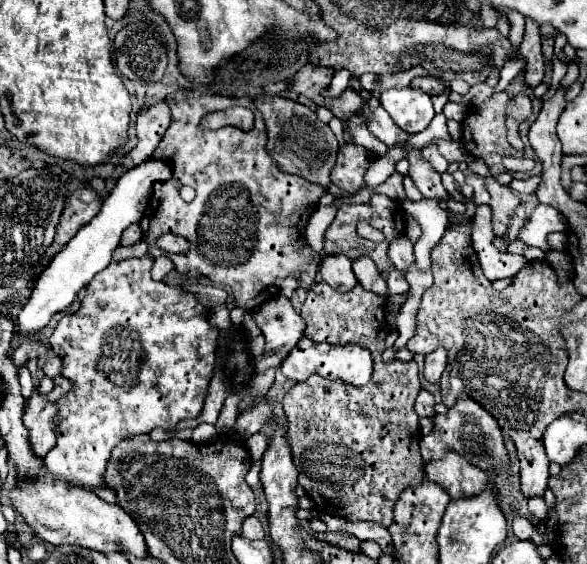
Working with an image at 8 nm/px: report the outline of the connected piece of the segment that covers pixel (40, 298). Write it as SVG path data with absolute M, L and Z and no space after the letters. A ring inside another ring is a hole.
M149 158L149 160L133 166L131 170L127 170L117 180L115 188L111 190L111 194L103 202L97 216L89 224L79 228L75 238L71 238L69 244L39 274L35 286L33 286L29 302L21 308L21 312L17 316L17 334L19 336L23 336L23 338L35 336L41 328L45 328L49 324L53 314L63 312L67 306L71 306L77 292L83 286L87 286L89 280L97 272L107 268L107 264L111 262L113 250L119 246L119 238L121 238L123 230L127 226L131 226L133 222L141 220L143 210L147 206L147 200L151 196L153 184L155 182L165 182L169 178L171 178L171 160L167 160L167 158L165 160L163 158Z

